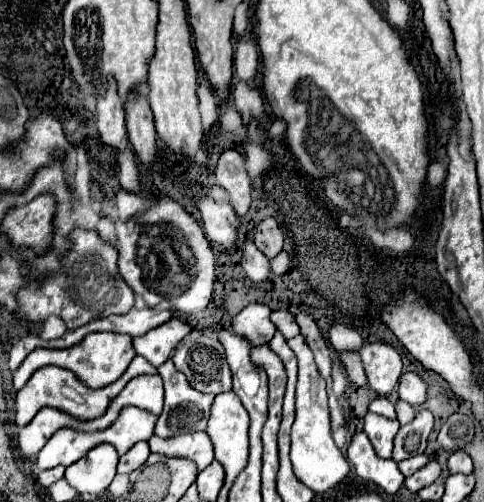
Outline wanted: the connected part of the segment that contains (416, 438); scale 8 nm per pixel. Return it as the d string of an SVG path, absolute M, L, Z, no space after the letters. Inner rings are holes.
M427 409L417 411L415 419L411 423L403 425L397 431L393 459L395 461L403 461L405 457L423 453L431 429L433 429L433 415L431 415L431 411L427 411Z

